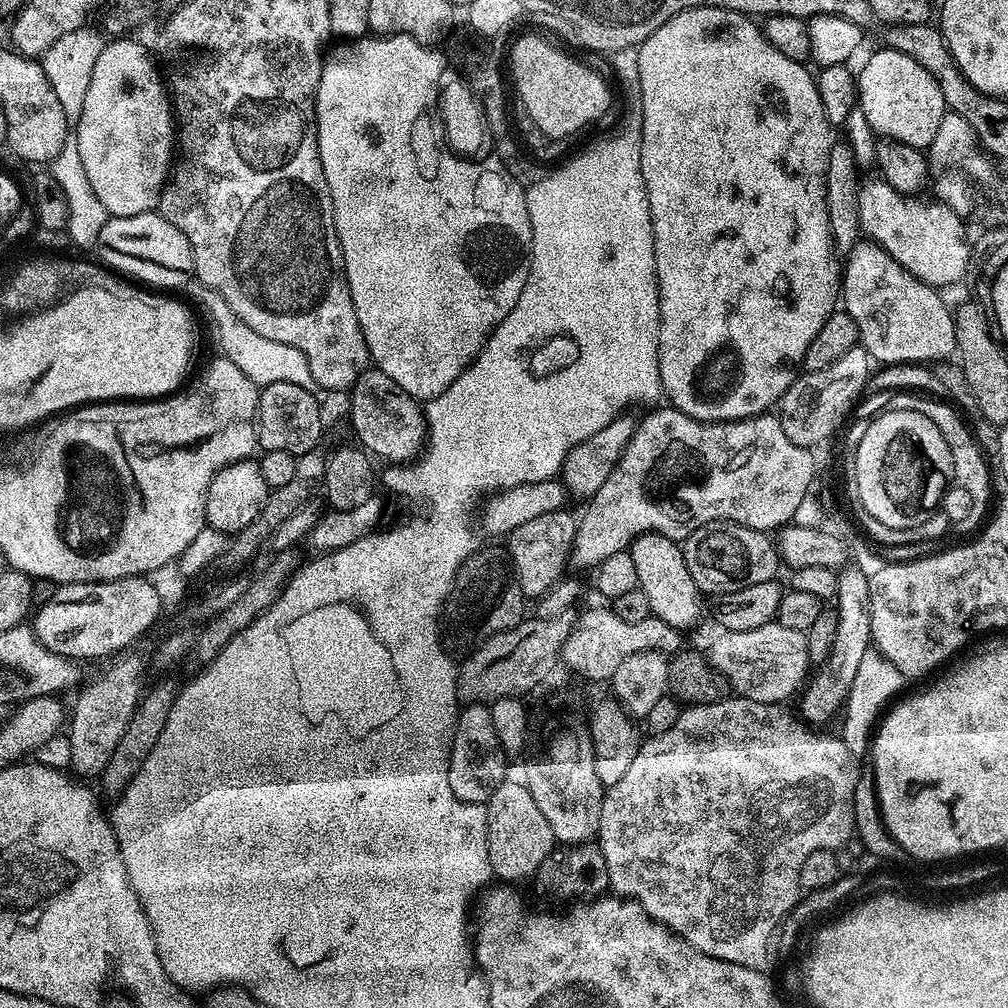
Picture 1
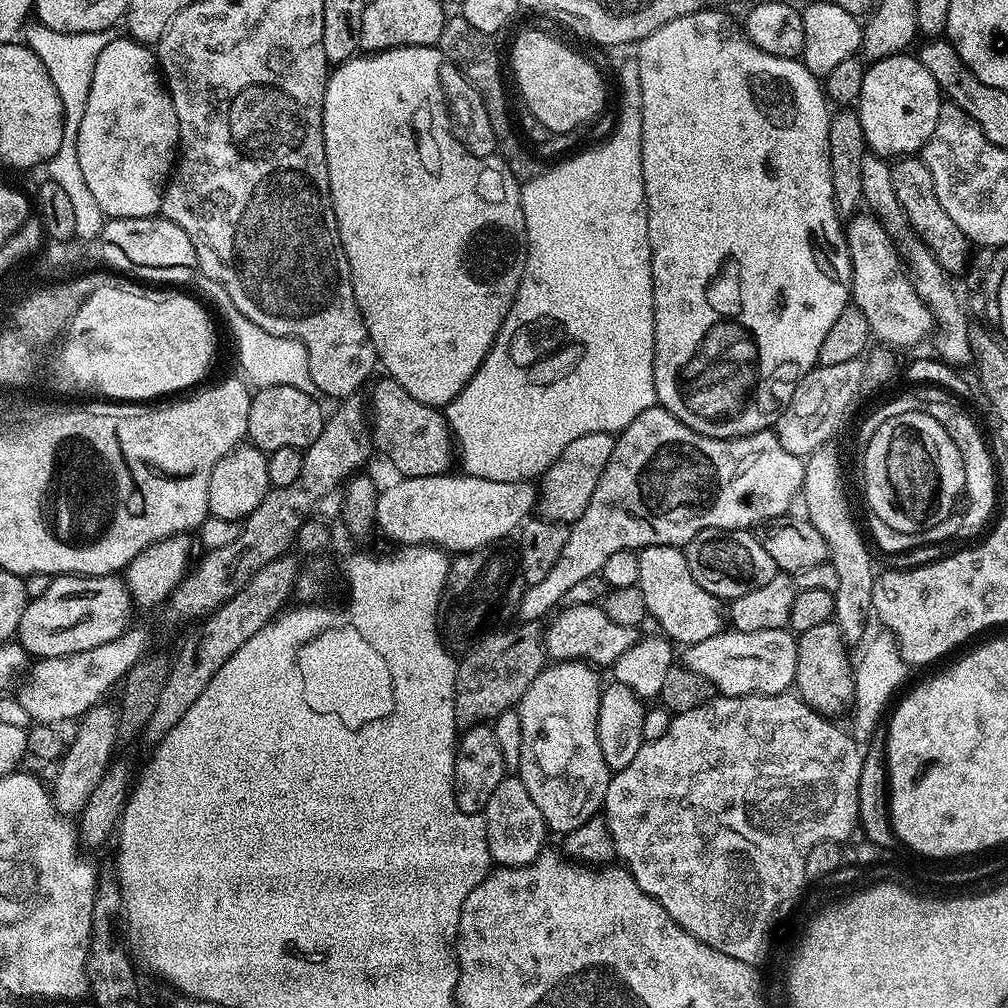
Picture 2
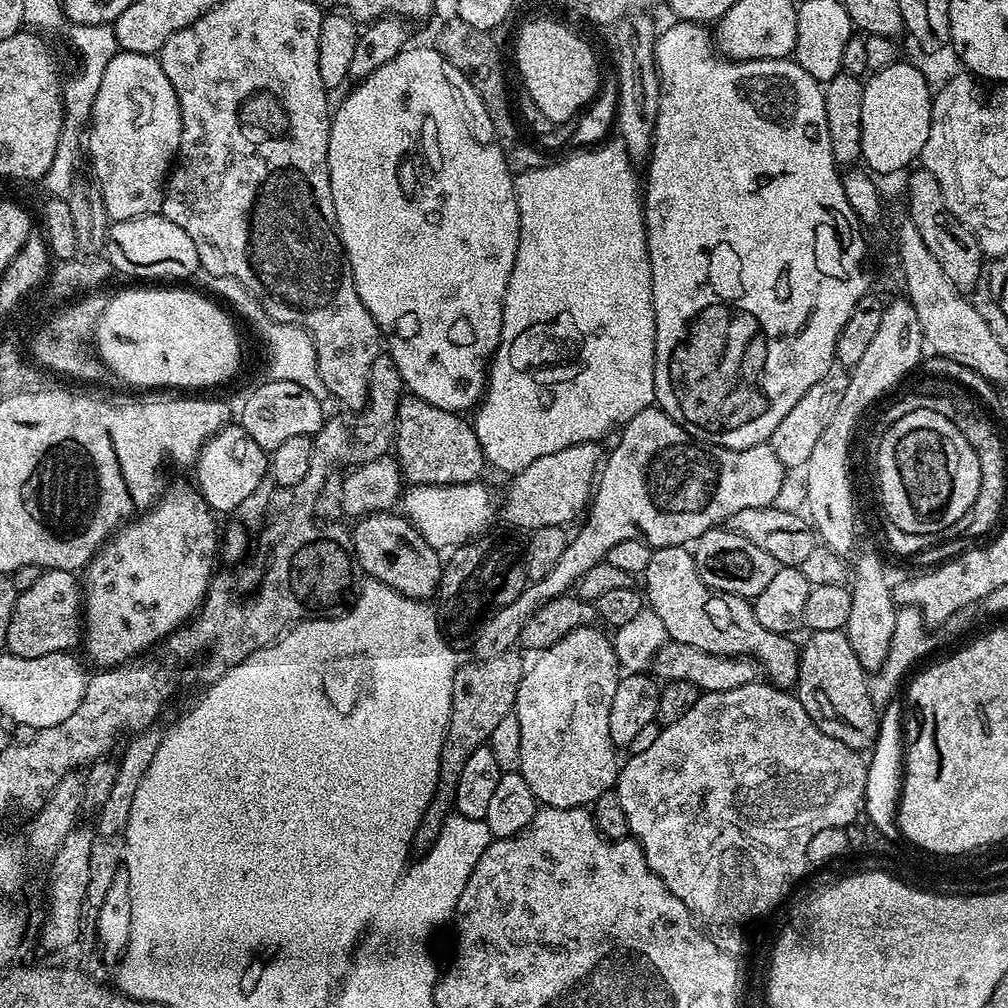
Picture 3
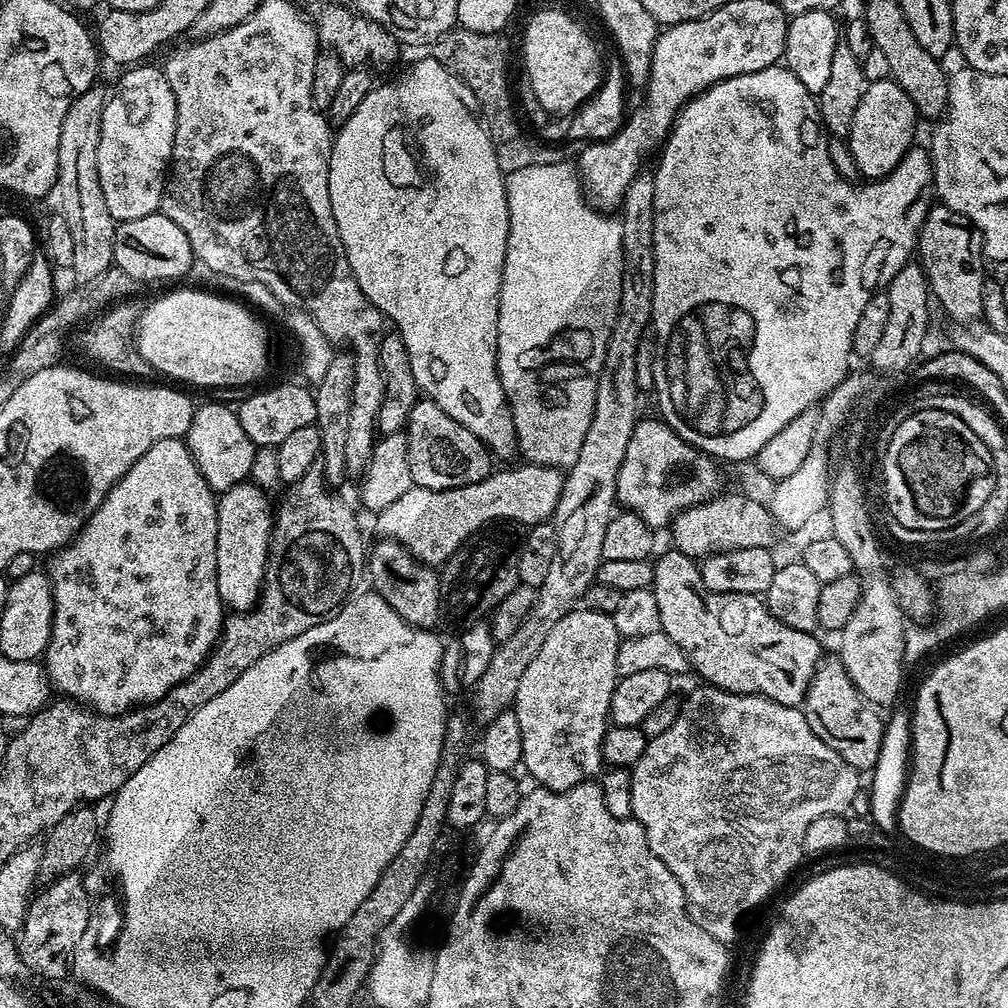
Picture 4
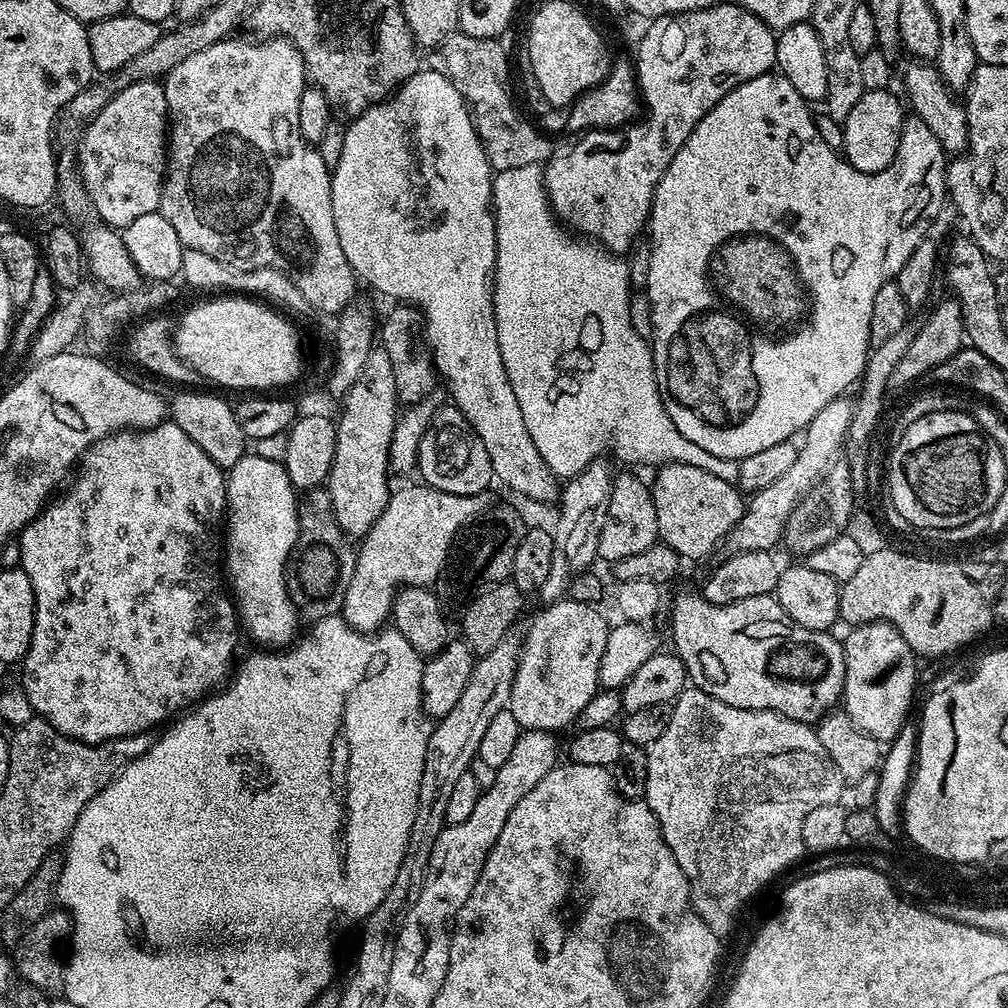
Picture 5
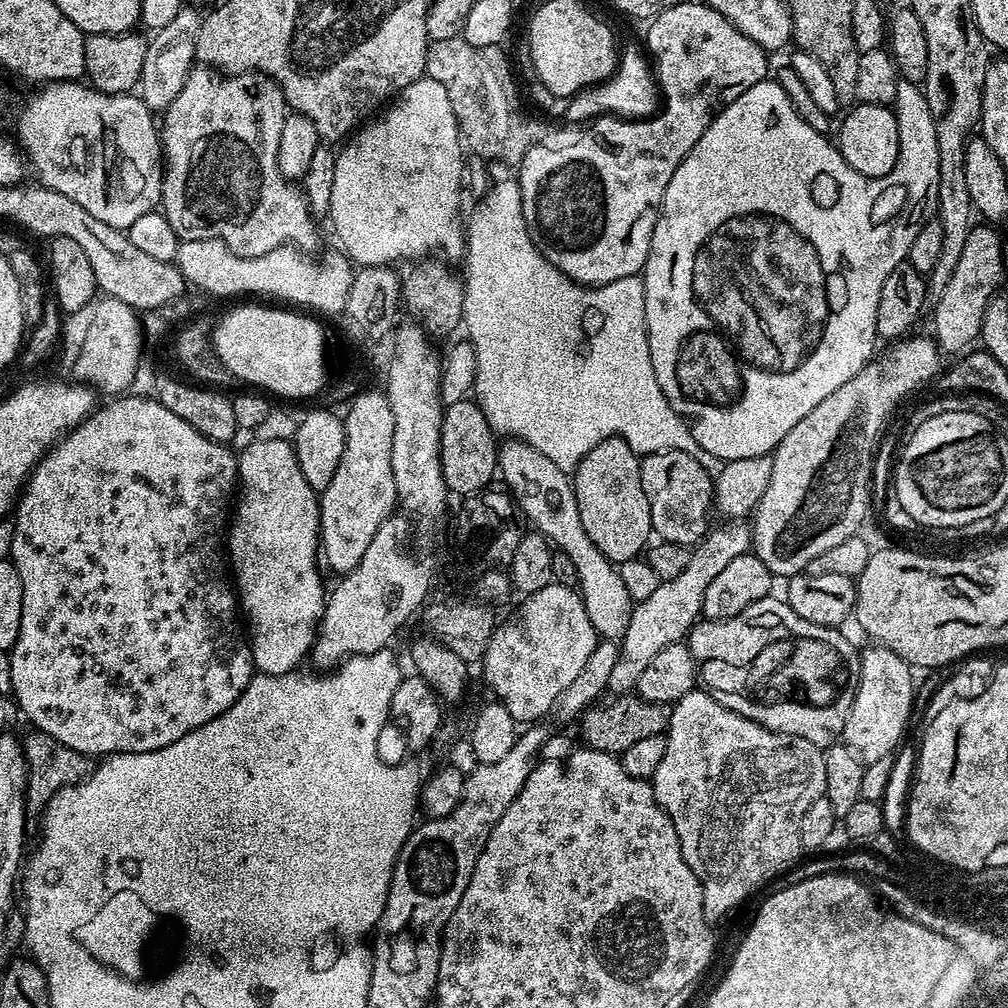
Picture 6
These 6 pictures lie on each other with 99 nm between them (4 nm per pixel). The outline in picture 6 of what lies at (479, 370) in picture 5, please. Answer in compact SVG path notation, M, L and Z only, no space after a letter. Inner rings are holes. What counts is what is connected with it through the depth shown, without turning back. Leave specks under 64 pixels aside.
M427 78L415 80L401 90L379 115L368 122L373 124L365 123L343 145L345 148L339 149L336 157L330 221L340 239L339 247L350 261L360 266L387 265L399 256L420 258L425 255L423 252L432 252L435 248L440 252L463 253L466 224L462 212L460 216L460 187L463 189L466 184L466 152L462 147L460 128L456 125L456 115L442 82ZM515 438L499 445L498 472L501 477L504 475L507 491L514 497L515 507L522 513L523 519L527 523L529 520L535 531L570 558L576 571L580 597L597 637L620 642L630 623L634 602L626 590L626 582L622 582L619 567L607 560L594 542L590 542L590 534L586 534L586 526L582 526L582 518L578 514L578 502L569 473L554 466L550 458L538 454L529 444Z

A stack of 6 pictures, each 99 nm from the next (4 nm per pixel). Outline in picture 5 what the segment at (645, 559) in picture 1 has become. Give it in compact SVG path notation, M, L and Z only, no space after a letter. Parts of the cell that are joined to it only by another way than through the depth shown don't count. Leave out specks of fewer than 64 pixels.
M699 591L680 592L672 600L672 644L675 655L679 656L684 668L688 671L688 680L697 688L701 688L706 694L726 702L730 706L738 706L746 710L767 710L777 712L791 720L797 720L809 726L819 725L820 721L833 711L841 703L844 695L844 683L846 682L846 658L844 646L836 640L831 631L815 632L798 626L794 621L787 619L782 606L776 600L775 595L755 596L754 598L742 598L742 602L733 604L711 604Z

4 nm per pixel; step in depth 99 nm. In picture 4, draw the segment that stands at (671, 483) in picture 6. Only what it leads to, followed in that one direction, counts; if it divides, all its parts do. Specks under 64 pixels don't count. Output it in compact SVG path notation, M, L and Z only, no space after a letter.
M721 494L704 504L696 504L684 512L677 512L670 525L671 547L693 558L747 548L771 549L778 534L775 518L765 505L748 500L743 494L735 495Z

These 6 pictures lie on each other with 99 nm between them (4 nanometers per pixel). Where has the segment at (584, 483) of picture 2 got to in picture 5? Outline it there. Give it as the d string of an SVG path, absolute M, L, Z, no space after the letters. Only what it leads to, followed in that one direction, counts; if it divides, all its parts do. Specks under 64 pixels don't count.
M419 487L400 488L397 492L395 489L389 495L386 510L382 510L378 522L374 522L371 530L359 541L354 578L350 578L350 586L346 590L342 609L344 621L350 627L358 629L359 632L371 634L383 629L389 623L392 603L396 601L396 594L401 588L405 586L422 588L435 585L441 570L450 559L450 553L453 551L451 550L452 539L455 538L460 524L461 528L467 525L475 517L472 515L484 504L483 495L459 496L458 494L446 494L437 488Z

